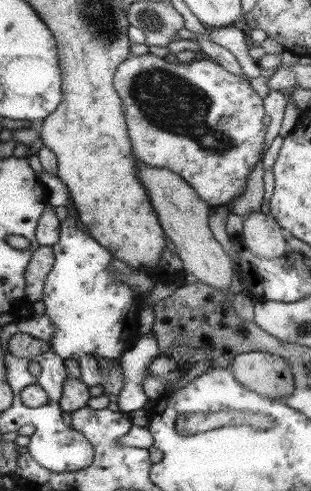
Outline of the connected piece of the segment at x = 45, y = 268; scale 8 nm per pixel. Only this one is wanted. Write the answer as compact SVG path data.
M39 246L31 256L27 268L25 268L25 303L33 303L40 300L43 284L47 274L53 267L53 252L50 247Z

